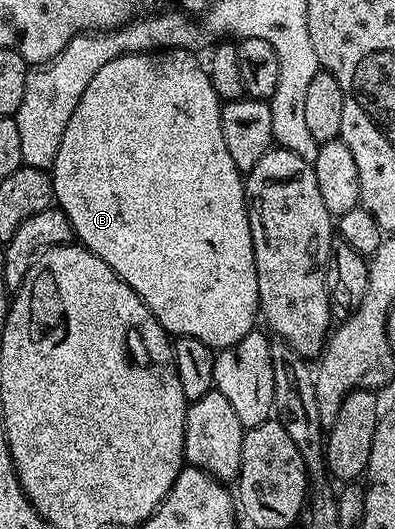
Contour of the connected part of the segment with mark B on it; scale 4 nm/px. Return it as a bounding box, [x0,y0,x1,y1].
[52,48,260,348]

